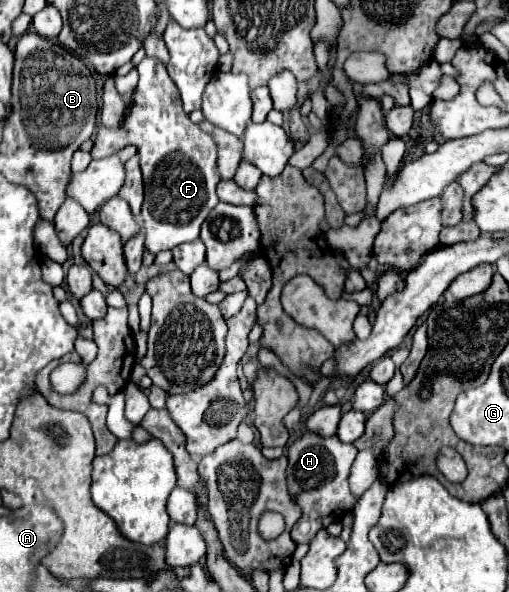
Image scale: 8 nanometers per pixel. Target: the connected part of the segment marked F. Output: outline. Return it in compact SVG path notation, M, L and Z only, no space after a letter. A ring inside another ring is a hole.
M147 56L139 62L137 70L139 84L135 88L133 106L125 114L125 122L117 130L99 126L91 156L105 158L121 146L137 146L145 182L145 202L141 210L147 234L145 248L151 254L159 254L199 238L201 224L219 202L215 186L221 180L221 174L217 170L215 138L189 120L189 114L181 108L181 96L177 96L177 86L169 78L167 68L157 58Z

